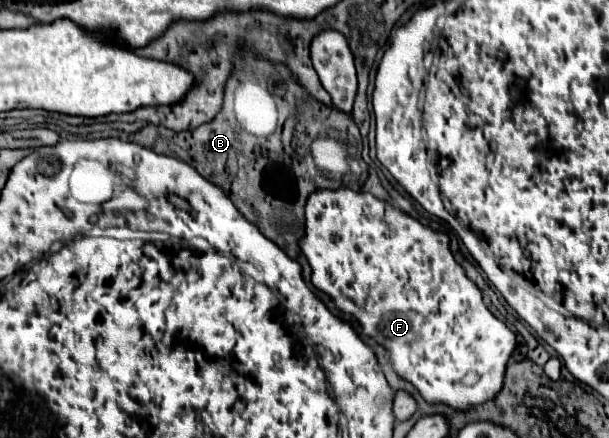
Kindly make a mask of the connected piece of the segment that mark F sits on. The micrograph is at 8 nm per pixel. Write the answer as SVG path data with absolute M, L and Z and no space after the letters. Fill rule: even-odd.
M347 186L309 194L305 204L305 234L299 240L299 248L311 266L311 284L325 292L337 310L355 316L363 332L389 352L395 374L411 382L425 402L447 404L453 410L469 412L473 406L493 400L499 394L517 340L487 310L481 290L465 274L463 266L455 262L449 244L451 238L445 232L423 226L393 204ZM469 370L479 372L479 382L473 386L455 386Z

